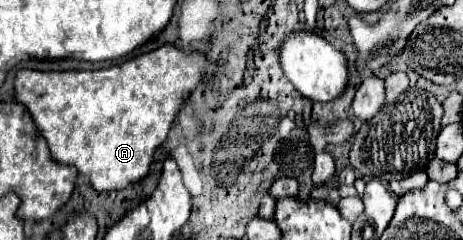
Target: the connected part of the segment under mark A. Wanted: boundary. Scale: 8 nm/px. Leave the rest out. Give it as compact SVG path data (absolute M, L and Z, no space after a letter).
M166 43L156 51L134 57L122 65L100 71L36 71L22 69L16 75L16 101L24 103L34 123L48 141L52 157L62 165L74 165L86 175L96 191L118 191L146 177L154 151L166 141L186 97L200 85L208 85L216 75L218 63L190 63L190 53Z

